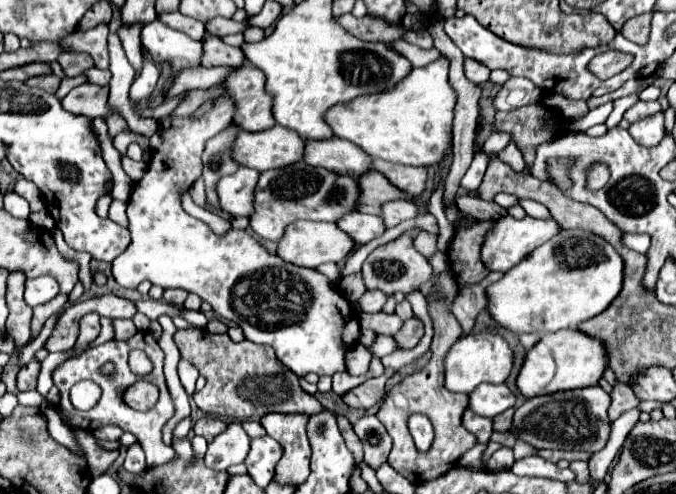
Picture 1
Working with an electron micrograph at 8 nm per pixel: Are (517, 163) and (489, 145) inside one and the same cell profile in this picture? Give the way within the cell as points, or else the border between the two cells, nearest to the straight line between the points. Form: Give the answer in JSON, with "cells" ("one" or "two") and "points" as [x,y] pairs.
{"cells":"two","points":[[493,157],[494,154],[497,154],[499,153],[499,151],[502,151],[511,142]]}

